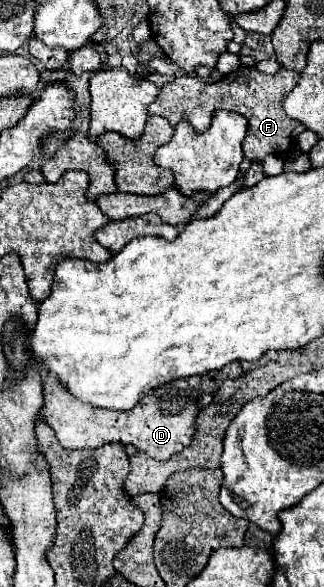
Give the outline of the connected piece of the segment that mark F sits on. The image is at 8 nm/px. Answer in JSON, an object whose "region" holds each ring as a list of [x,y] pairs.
{"region":[[[240,66],[238,70],[224,76],[220,82],[210,82],[210,84],[206,84],[196,76],[186,74],[160,88],[158,100],[150,104],[148,114],[162,116],[172,126],[176,126],[180,120],[186,120],[198,134],[202,134],[210,128],[214,110],[238,112],[248,120],[248,132],[244,138],[244,158],[248,158],[250,162],[262,162],[264,156],[268,154],[288,156],[296,152],[296,138],[292,136],[292,132],[298,126],[298,122],[284,112],[282,100],[292,92],[298,80],[300,80],[298,72],[284,70],[284,68],[280,68],[278,74],[270,76],[270,74],[262,74],[256,68]]]}

